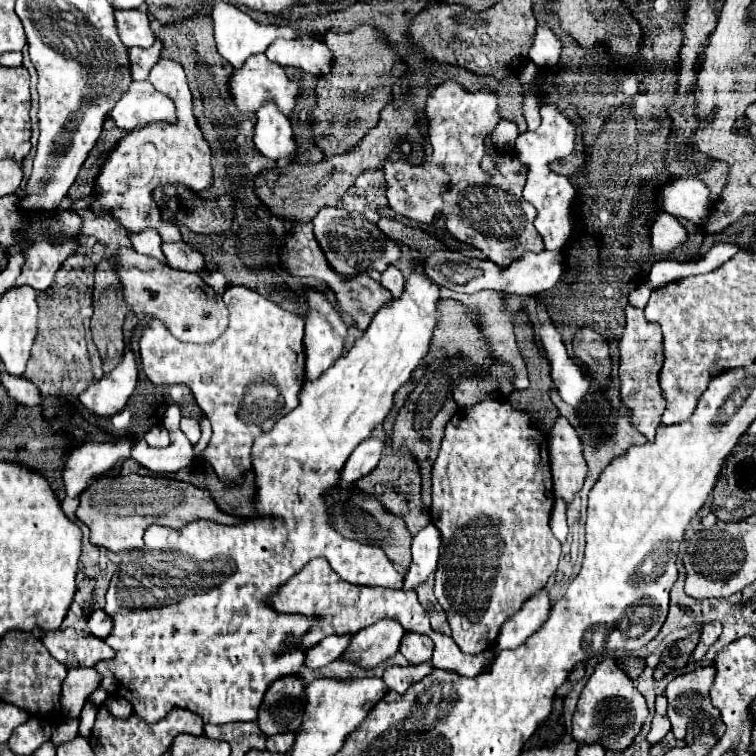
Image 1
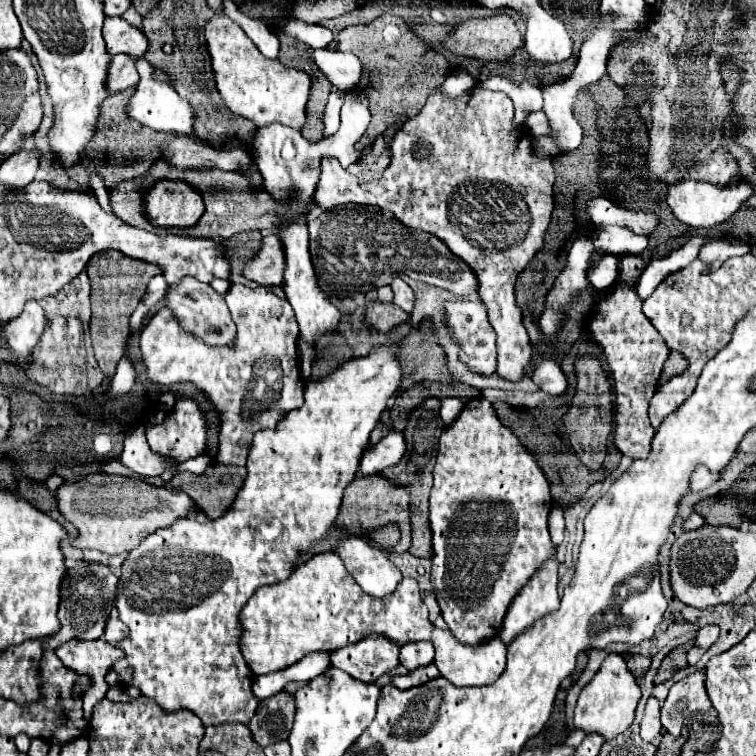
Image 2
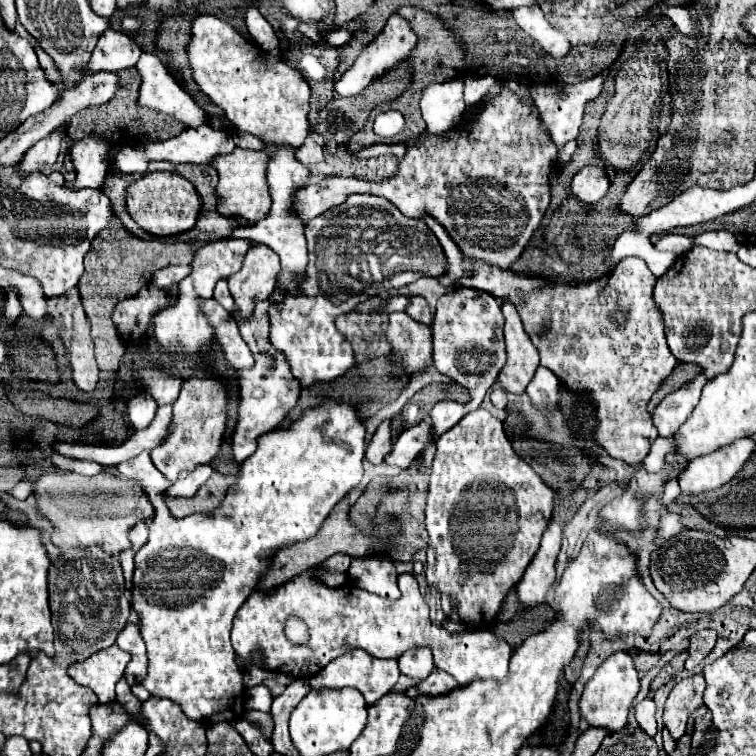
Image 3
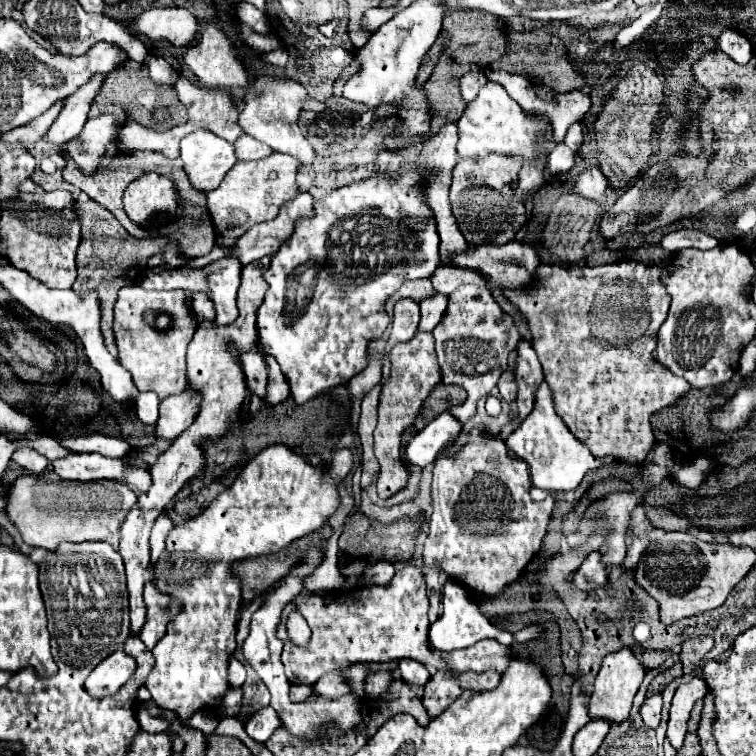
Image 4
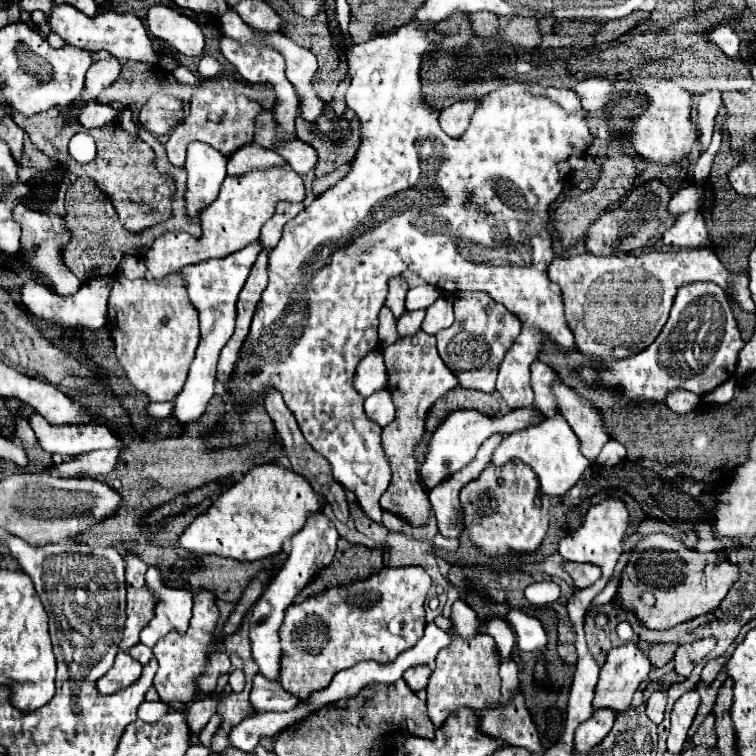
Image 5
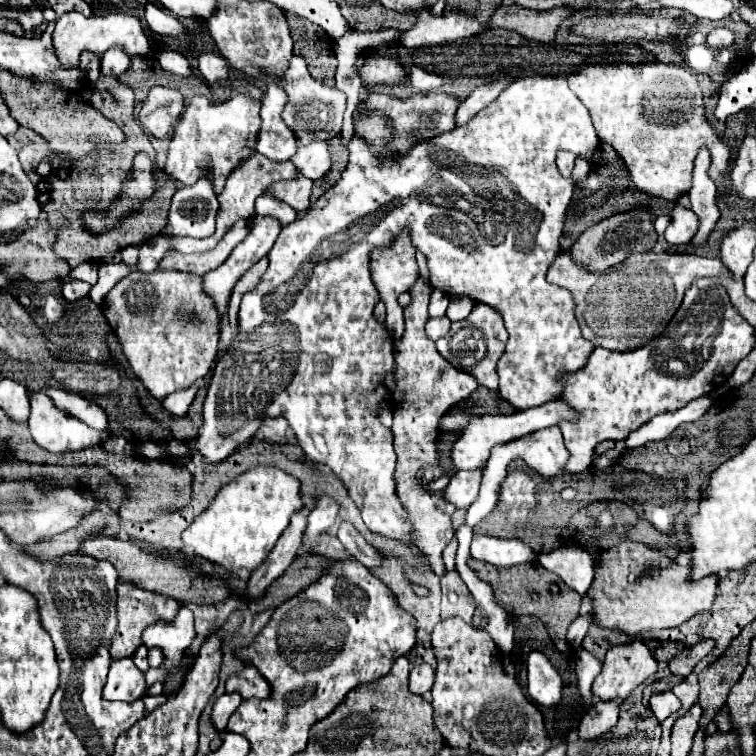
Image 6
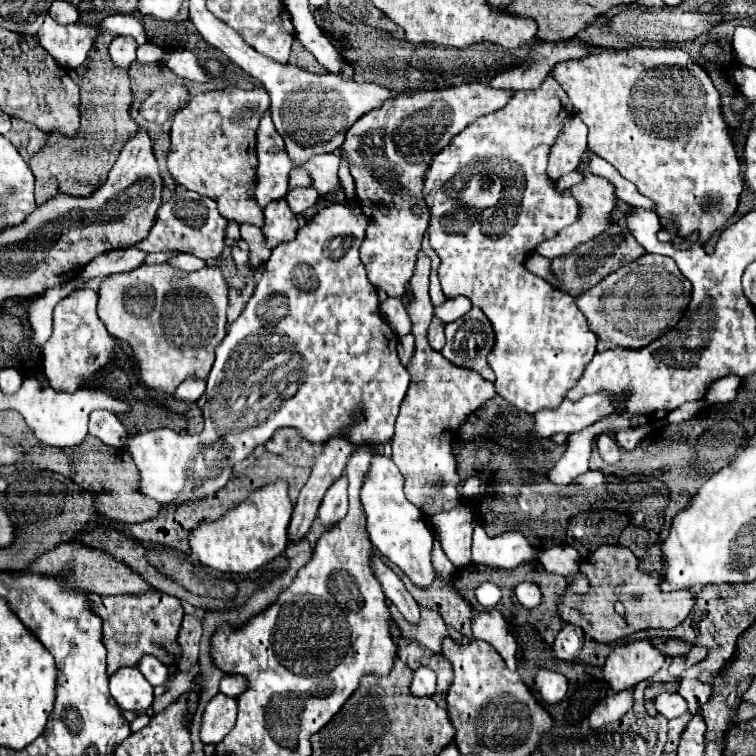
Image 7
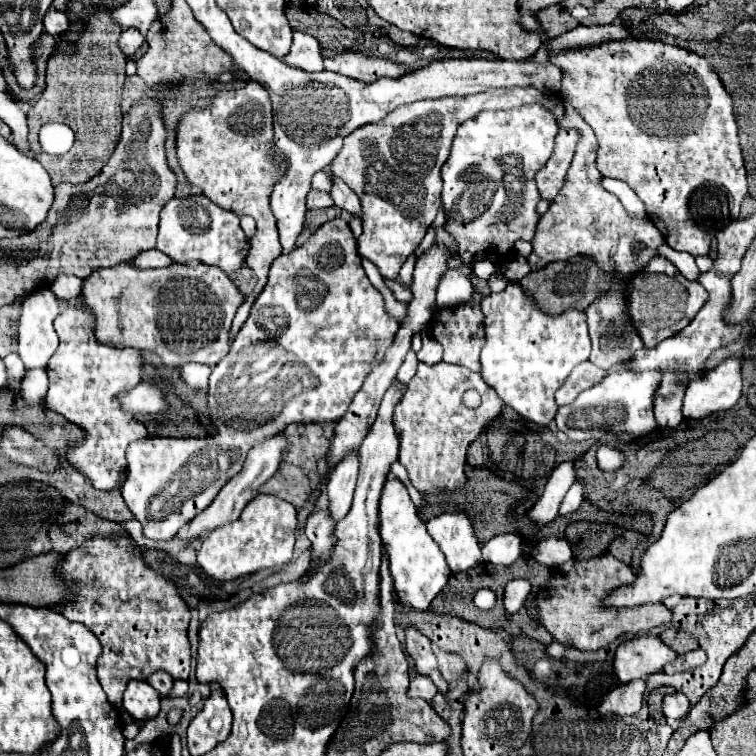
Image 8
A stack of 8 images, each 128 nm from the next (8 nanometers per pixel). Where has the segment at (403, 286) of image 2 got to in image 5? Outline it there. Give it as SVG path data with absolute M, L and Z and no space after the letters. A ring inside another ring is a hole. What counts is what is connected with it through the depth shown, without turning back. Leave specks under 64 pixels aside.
M440 296L432 306L426 308L426 318L422 322L422 330L428 334L436 334L436 332L448 328L452 322L454 322L452 302L450 302L450 298Z

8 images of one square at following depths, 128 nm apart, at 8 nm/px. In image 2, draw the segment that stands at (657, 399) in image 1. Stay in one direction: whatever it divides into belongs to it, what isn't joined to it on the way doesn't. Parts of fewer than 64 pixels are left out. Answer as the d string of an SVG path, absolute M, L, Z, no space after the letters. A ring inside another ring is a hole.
M624 256L620 266L620 282L616 290L598 302L592 320L588 324L588 336L604 348L604 360L610 368L610 378L616 392L616 438L614 444L622 454L630 458L646 458L652 450L652 438L656 430L648 420L648 404L658 388L662 364L670 350L664 344L660 332L642 312L642 300L636 294L636 280L646 268L640 256Z

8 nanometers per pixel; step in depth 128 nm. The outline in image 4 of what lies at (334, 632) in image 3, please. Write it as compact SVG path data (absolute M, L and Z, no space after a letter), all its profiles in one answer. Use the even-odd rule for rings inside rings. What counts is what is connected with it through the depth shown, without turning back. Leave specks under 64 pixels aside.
M404 564L396 570L394 580L390 586L370 586L370 588L352 588L334 594L308 594L300 592L290 600L282 610L282 620L278 624L278 638L284 640L282 664L286 668L288 682L292 684L314 684L322 674L336 670L340 666L348 666L350 662L390 662L394 656L402 658L398 668L402 680L408 684L424 686L430 678L428 668L444 670L450 668L454 672L486 672L496 670L504 674L506 666L510 664L510 648L502 646L496 640L480 640L474 646L454 650L454 652L440 652L430 650L428 642L430 622L428 622L428 598L426 598L426 584L422 570L410 564ZM292 608L298 608L306 618L308 626L312 628L312 640L308 646L294 646L286 640L286 616Z

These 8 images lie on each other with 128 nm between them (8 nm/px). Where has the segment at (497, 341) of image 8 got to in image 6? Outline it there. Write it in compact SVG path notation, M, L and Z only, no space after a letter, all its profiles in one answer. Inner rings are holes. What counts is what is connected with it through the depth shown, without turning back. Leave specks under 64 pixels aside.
M520 78L514 84L510 84L494 102L490 102L484 110L480 110L466 126L454 128L446 134L438 134L434 138L428 138L426 142L416 142L408 152L404 154L394 154L390 150L386 150L384 154L374 152L372 144L354 134L348 148L350 148L350 160L346 170L342 172L340 180L336 182L336 186L332 186L326 194L320 196L320 200L316 200L302 218L294 220L292 224L284 226L278 240L274 242L274 248L268 252L268 270L262 276L262 282L248 292L242 298L240 304L240 330L238 336L234 338L234 344L230 344L226 348L226 352L222 354L222 358L216 364L210 388L208 388L208 396L204 402L204 424L200 428L200 436L196 438L196 444L186 446L183 441L176 438L168 438L166 444L164 440L156 440L156 442L144 442L140 446L140 454L144 458L160 458L160 454L166 450L172 456L184 456L188 450L194 450L194 446L206 456L208 462L218 462L224 460L232 450L240 448L244 442L252 440L260 428L258 418L274 418L274 416L284 416L292 430L296 432L298 444L302 446L306 458L312 458L312 462L316 464L324 464L328 466L346 486L350 498L356 502L356 506L362 512L362 520L364 524L378 534L384 536L392 536L404 542L410 542L410 522L406 520L406 512L402 510L398 498L396 498L396 490L394 490L394 464L396 464L396 452L392 448L392 432L388 428L384 428L378 418L376 418L376 406L380 400L390 400L392 392L394 392L394 374L392 374L392 364L394 364L394 356L392 356L392 340L388 344L388 330L384 326L380 326L374 318L374 306L380 302L380 294L378 288L374 286L372 274L370 274L370 254L374 250L384 250L390 248L394 244L394 240L398 238L398 234L402 230L410 232L410 240L412 246L416 250L420 250L426 256L426 264L428 264L428 272L430 272L430 284L432 288L438 288L442 292L446 292L448 296L468 296L472 300L490 304L492 308L496 308L506 324L506 330L510 334L508 342L506 342L506 350L502 354L502 358L498 360L498 376L500 376L500 396L510 402L516 410L526 410L526 408L534 408L534 406L542 406L550 400L558 400L562 386L558 382L558 376L562 372L574 372L578 368L582 368L586 364L586 358L590 356L590 352L594 350L594 346L590 342L586 342L580 334L580 326L574 318L574 302L572 296L566 288L554 286L550 282L546 282L546 270L550 268L550 262L554 262L554 258L558 256L560 250L560 236L562 236L562 226L564 226L564 218L566 212L572 204L572 190L574 190L574 182L572 180L564 180L558 170L556 170L556 154L560 150L568 150L574 154L582 154L590 152L598 146L598 136L594 130L594 124L590 120L590 114L586 110L586 106L572 94L572 90L568 88L566 78Z

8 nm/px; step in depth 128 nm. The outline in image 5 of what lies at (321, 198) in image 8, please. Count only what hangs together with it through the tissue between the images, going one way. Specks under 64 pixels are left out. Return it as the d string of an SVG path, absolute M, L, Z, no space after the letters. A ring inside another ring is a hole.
M289 165L252 170L240 176L226 176L218 198L200 214L204 236L194 238L185 236L185 232L166 232L156 238L144 258L148 274L152 278L164 278L170 272L178 272L186 264L196 264L210 258L224 258L232 252L238 252L260 236L260 226L274 216L278 202L302 202L305 196L301 176Z

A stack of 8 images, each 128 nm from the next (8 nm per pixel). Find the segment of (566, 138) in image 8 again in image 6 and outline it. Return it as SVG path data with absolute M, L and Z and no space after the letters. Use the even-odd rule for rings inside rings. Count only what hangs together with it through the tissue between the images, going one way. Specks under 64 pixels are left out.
M560 152L556 156L556 166L558 166L558 172L564 176L564 178L570 178L572 176L572 168L574 168L574 154L572 152Z

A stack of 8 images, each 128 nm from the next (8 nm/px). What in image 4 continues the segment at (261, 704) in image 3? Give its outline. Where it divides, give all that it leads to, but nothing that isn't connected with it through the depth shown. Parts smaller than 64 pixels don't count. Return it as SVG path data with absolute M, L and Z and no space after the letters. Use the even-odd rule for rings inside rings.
M264 706L260 712L256 712L254 720L246 722L246 732L258 742L266 742L278 726L280 726L280 720L278 720L278 714L274 712L274 708Z

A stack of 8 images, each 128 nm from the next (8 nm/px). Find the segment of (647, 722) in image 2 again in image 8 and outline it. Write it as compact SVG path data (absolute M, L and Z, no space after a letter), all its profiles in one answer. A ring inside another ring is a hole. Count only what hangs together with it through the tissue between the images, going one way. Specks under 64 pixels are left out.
M674 692L674 694L666 694L664 702L662 702L662 710L664 716L670 720L680 720L688 714L690 710L690 702L682 692Z

